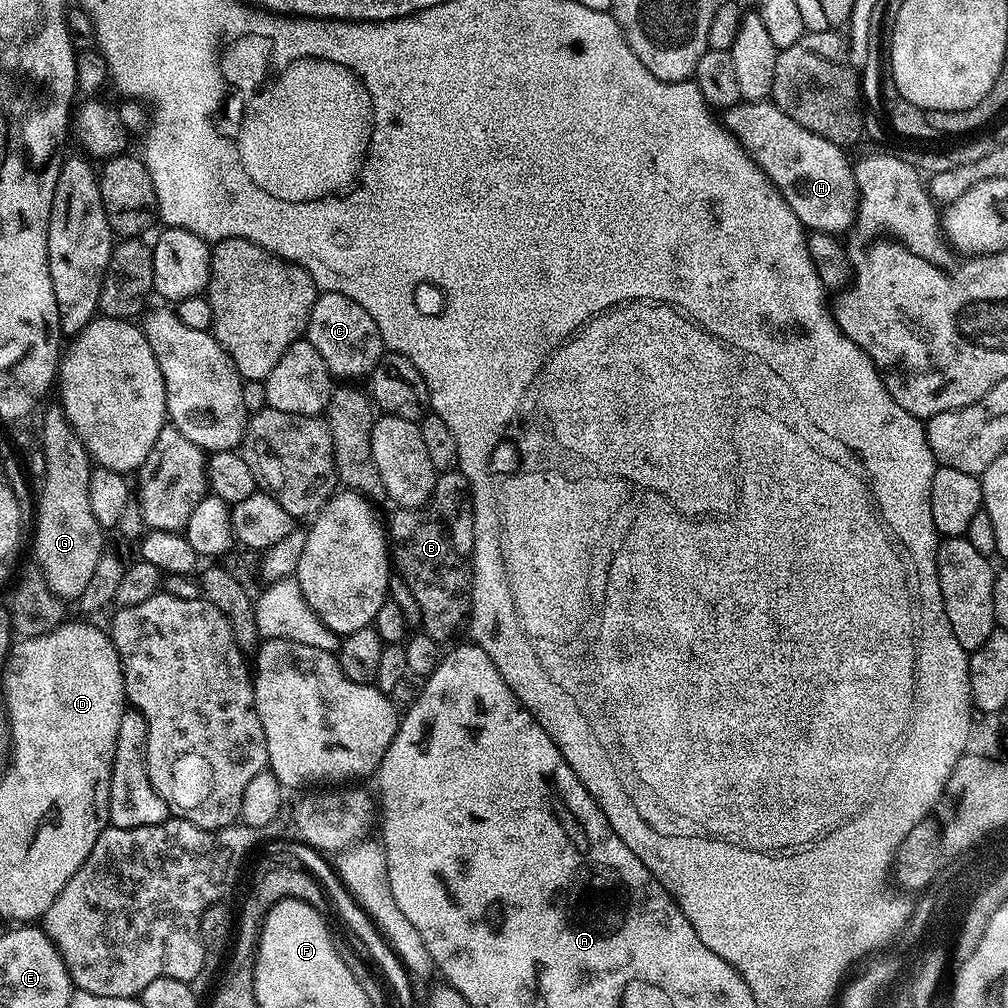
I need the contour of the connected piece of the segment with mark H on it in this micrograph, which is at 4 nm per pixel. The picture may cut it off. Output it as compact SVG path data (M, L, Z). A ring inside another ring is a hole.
M749 100L735 104L733 108L725 108L722 112L722 123L731 132L744 148L752 161L768 176L768 181L782 194L782 198L794 210L805 229L814 232L831 232L844 234L852 227L856 218L856 173L853 161L848 161L848 156L841 145L830 142L810 130L806 126L798 126L790 114L786 114L777 104L768 100Z

